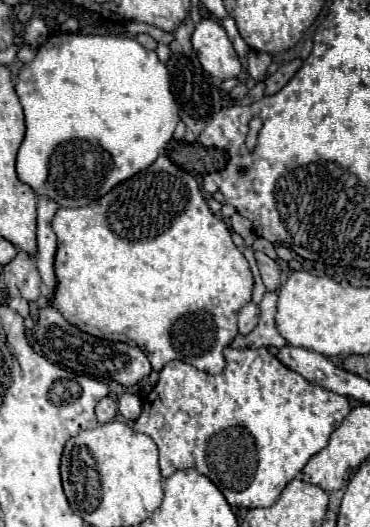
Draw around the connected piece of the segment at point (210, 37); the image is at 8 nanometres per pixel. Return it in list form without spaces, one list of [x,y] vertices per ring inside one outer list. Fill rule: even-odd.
[[[203,18],[191,36],[193,50],[203,70],[219,80],[235,78],[241,72],[241,62],[229,42],[225,30],[211,18]]]

